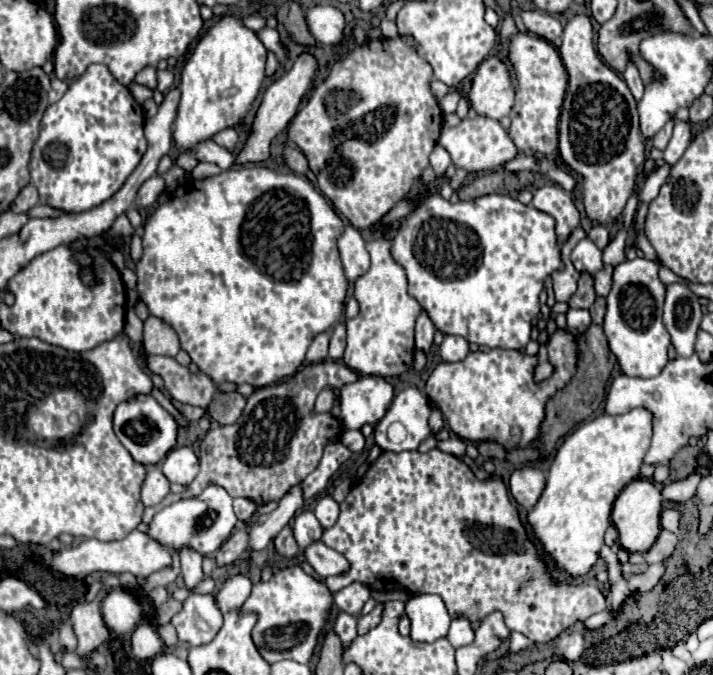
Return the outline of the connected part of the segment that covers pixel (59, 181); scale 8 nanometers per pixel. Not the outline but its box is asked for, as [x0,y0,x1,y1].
[30,64,146,212]

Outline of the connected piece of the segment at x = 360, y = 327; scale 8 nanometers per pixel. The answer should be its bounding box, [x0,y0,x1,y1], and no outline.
[344,238,420,378]

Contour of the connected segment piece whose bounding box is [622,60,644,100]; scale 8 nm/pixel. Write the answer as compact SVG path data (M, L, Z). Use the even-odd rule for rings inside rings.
M628 60L626 68L624 68L624 72L622 72L622 78L624 78L624 82L628 84L630 92L634 94L634 98L640 100L640 96L642 96L642 92L644 92L644 84L642 84L640 74L638 74L638 68L636 68L636 64L634 64L632 60Z

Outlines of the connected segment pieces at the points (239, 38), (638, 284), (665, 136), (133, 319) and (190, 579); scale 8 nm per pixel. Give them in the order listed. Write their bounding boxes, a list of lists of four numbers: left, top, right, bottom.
[[174,16,266,152],[604,258,668,378],[652,120,674,150],[124,308,142,342],[178,548,204,588]]

